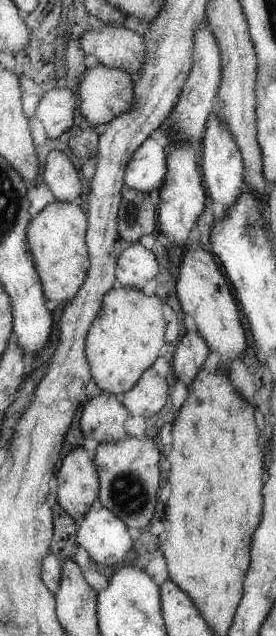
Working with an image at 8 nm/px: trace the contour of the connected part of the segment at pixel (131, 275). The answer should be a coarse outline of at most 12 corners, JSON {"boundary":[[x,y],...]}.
{"boundary":[[141,243],[119,256],[117,285],[144,288],[158,260]]}

